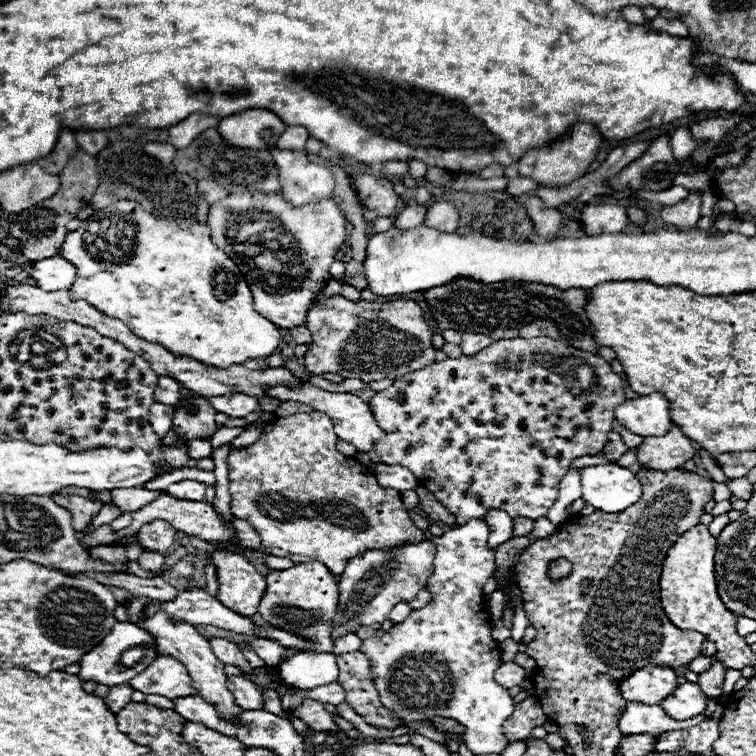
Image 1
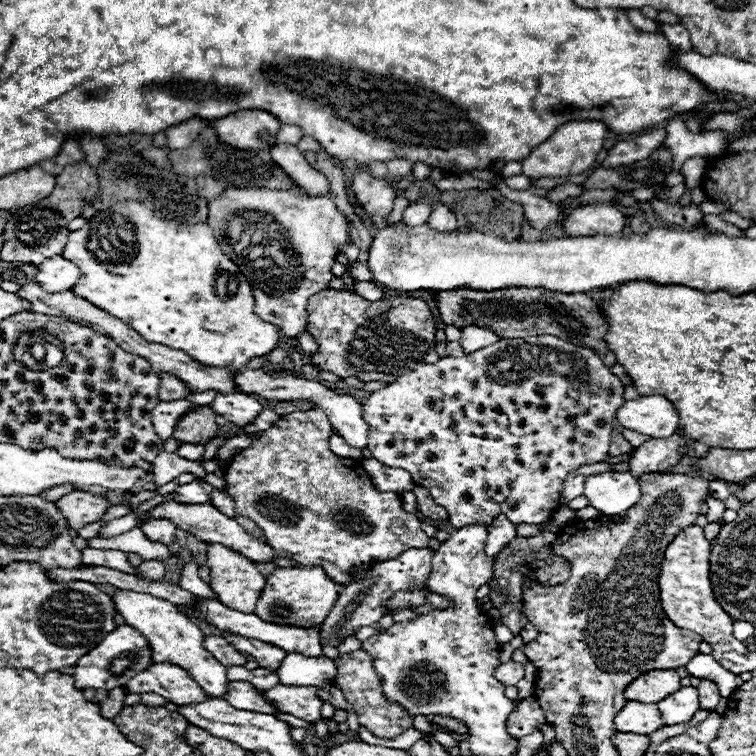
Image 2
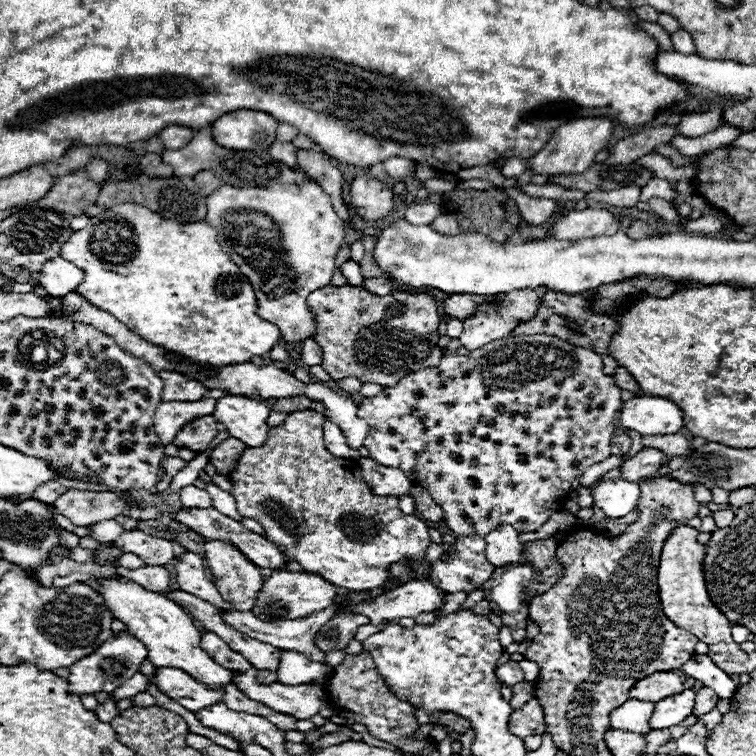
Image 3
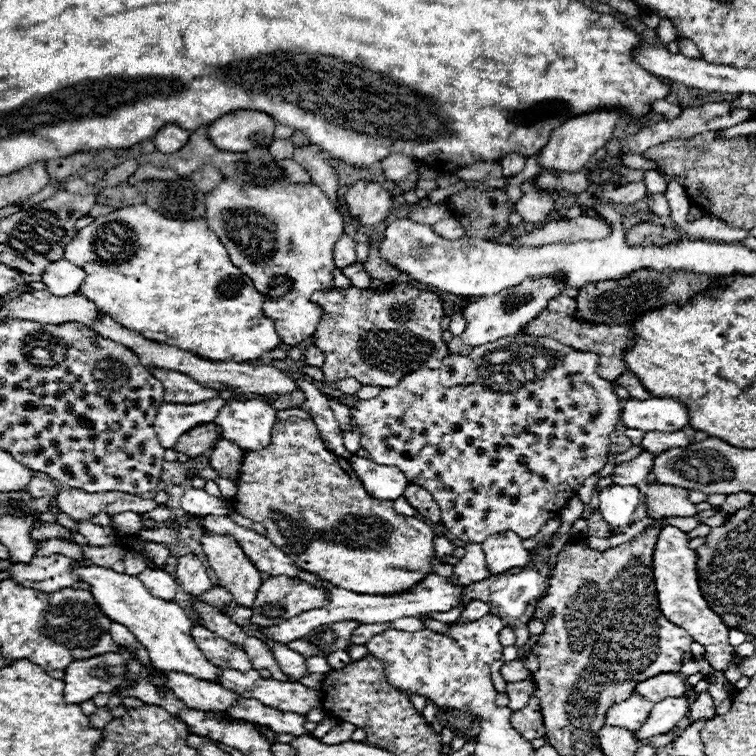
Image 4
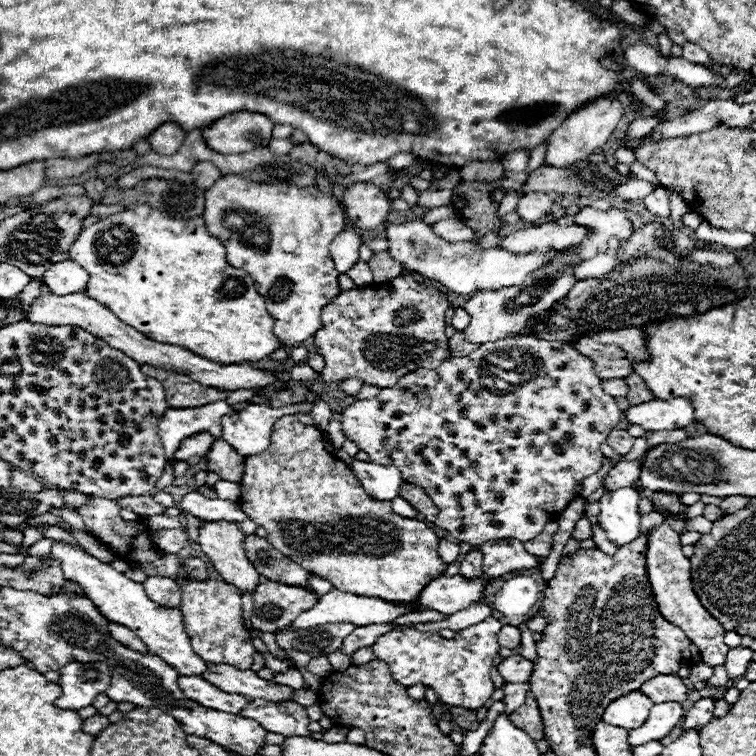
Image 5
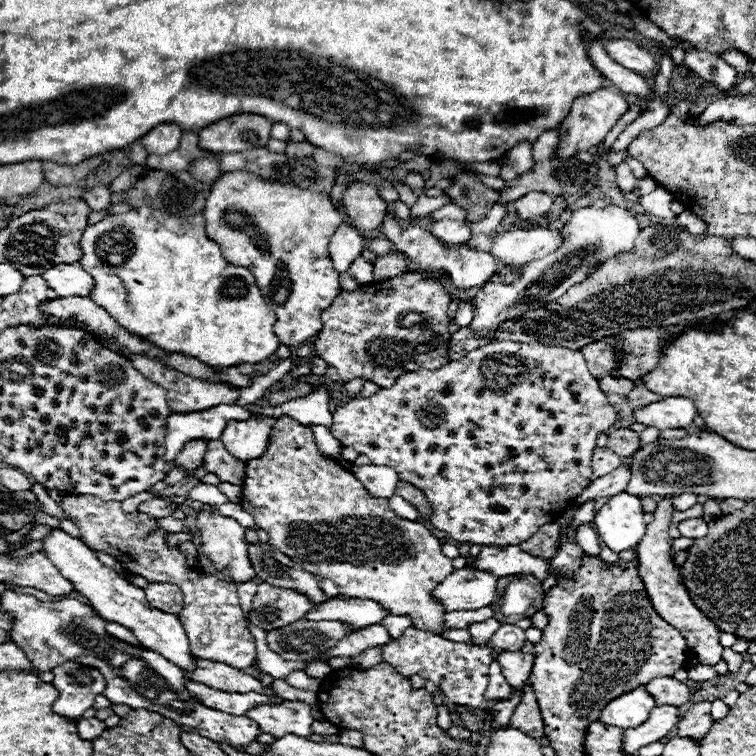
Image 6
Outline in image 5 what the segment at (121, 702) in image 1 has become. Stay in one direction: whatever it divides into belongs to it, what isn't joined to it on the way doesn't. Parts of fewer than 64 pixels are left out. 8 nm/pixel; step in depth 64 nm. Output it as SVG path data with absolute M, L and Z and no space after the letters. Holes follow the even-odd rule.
M96 714L96 716L92 716L92 718L86 718L86 720L82 722L82 730L84 730L86 734L92 734L92 736L98 736L106 726L108 726L108 718L106 718L106 716L100 716L100 714Z

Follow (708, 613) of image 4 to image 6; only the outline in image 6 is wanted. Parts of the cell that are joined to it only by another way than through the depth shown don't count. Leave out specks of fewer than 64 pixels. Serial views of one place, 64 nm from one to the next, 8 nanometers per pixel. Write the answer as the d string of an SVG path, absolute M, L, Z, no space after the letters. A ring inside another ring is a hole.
M664 498L658 502L658 508L654 510L654 520L646 526L646 534L636 548L636 560L638 560L638 576L648 592L648 598L658 612L660 618L664 618L668 624L672 624L684 638L686 646L696 654L700 664L714 666L716 662L722 660L722 644L718 642L720 628L708 620L688 598L688 592L680 580L680 568L674 568L674 558L668 554L672 546L672 538L668 536L670 524L672 524L672 498Z

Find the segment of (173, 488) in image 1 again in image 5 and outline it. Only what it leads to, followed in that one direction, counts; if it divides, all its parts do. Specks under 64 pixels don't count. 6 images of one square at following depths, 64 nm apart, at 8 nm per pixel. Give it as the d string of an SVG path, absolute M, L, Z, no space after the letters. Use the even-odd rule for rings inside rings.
M198 492L186 494L180 502L180 510L200 520L234 520L234 522L248 520L248 516L240 510L236 502L220 498L204 498Z

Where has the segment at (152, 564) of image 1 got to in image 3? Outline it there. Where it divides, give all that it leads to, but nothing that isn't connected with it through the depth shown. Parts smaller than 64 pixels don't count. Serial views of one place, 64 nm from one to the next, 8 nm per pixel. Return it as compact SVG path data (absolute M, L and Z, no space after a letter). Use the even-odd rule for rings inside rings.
M122 566L115 568L120 576L140 582L146 590L152 590L152 592L158 592L158 594L168 594L172 590L170 572L164 566L144 566L144 568L138 568L138 570L126 570Z

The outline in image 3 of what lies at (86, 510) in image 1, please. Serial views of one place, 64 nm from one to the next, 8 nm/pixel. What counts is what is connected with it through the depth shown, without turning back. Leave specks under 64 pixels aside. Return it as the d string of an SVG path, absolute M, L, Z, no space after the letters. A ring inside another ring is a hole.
M68 490L52 504L52 510L66 516L76 526L88 526L100 520L112 520L120 516L124 508L132 506L138 506L134 498L126 500L114 492Z

